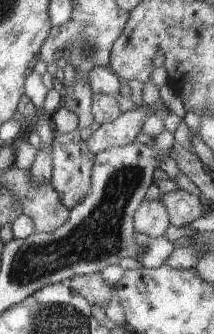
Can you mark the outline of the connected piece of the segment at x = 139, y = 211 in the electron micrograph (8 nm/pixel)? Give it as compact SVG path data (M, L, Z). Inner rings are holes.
M158 198L155 200L144 199L133 214L133 223L136 231L152 238L164 236L164 232L171 224L168 209Z

